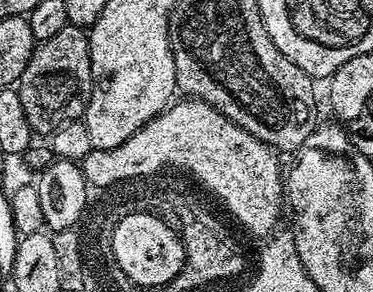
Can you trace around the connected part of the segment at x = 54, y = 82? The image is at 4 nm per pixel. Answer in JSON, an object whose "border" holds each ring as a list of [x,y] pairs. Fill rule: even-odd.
{"border":[[[71,25],[61,29],[55,37],[41,39],[32,50],[30,61],[22,73],[18,90],[26,121],[37,136],[51,136],[63,123],[83,116],[92,92],[92,62],[88,48],[88,31]]]}

